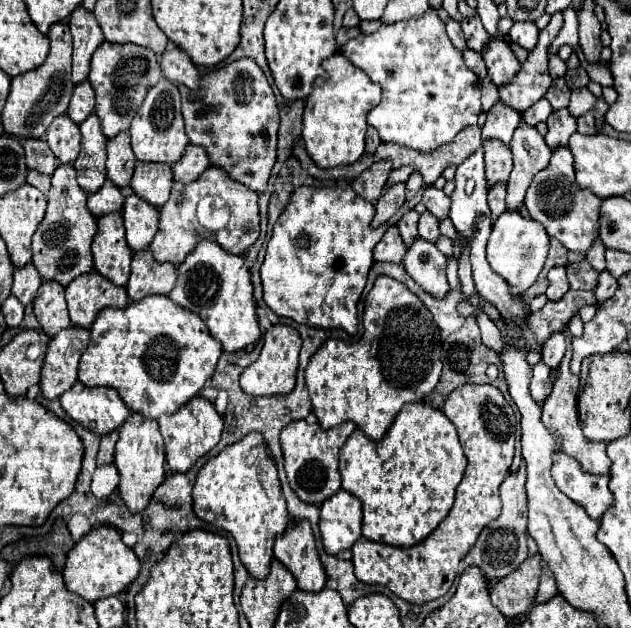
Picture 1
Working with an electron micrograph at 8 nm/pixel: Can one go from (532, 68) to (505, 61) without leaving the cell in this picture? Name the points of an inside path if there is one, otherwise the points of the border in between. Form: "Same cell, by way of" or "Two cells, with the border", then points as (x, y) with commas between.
Two cells, with the border (499, 87), (505, 86), (506, 84), (514, 80), (522, 64)

